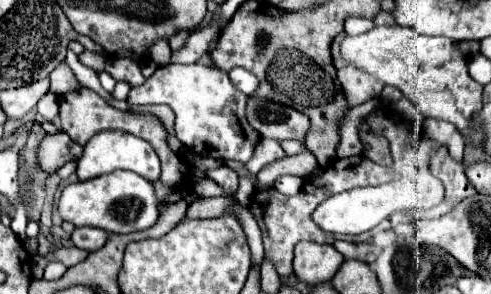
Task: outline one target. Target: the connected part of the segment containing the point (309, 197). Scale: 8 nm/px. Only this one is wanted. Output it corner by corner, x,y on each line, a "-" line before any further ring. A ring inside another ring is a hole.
353,156
353,158
337,158
333,164
329,164
327,168
321,170
321,174
317,178
303,178
303,186
301,186
301,192
297,196
283,196
279,194
273,186
261,186
257,182
257,176
249,176
249,170
245,168
243,162
237,162
237,160
223,160
225,166
229,166
231,170
237,172
239,178
251,178
253,182
253,200
249,204
249,210
251,214
255,216
259,228
261,228
261,234
263,234
263,248
265,248
265,260
269,260
279,278
287,278
293,274
293,268
291,268
291,260
293,260
293,248
297,242
301,240
311,240
311,242
335,242
335,240
349,240
349,242
367,242
375,232
381,232
381,230
387,230
393,226
393,218
387,218
385,222
381,222
377,228
365,232
365,234
359,234
359,236
335,236
331,232
323,232
311,218
313,210
329,196
333,194
339,194
343,190
351,190
351,188
357,188
357,186
369,186
369,184
385,184
389,182
389,174
391,170
385,168
385,166
379,166
375,162
371,162
369,158
365,156

